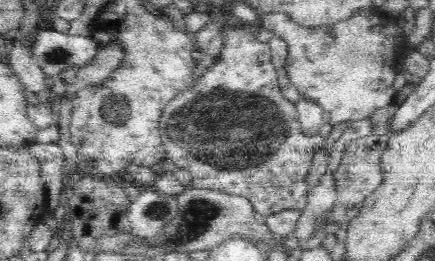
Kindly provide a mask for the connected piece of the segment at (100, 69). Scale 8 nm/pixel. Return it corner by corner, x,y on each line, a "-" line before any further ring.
111,42
102,45
90,64
78,68
75,80
67,84
64,97
73,100
80,90
94,84
102,84
104,80
112,76
114,70
122,66
122,60
124,60
124,49
118,43

